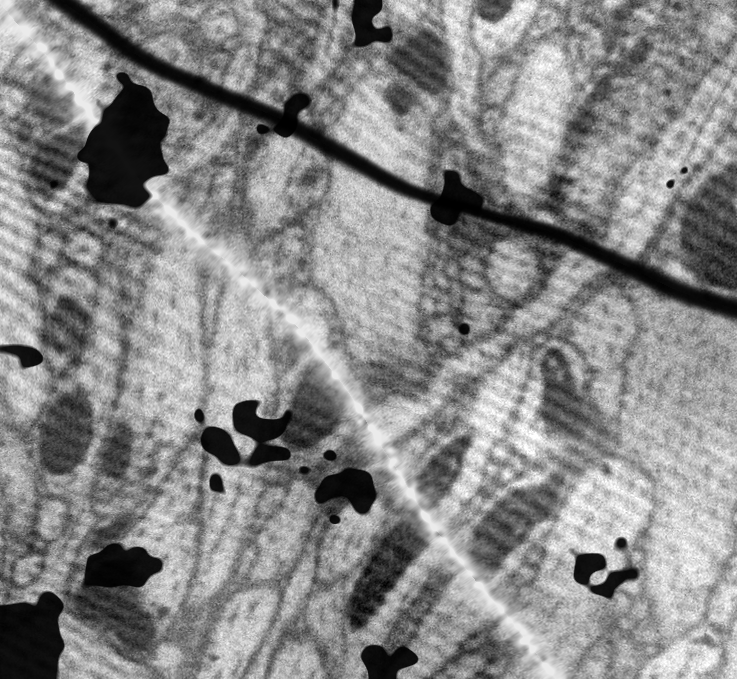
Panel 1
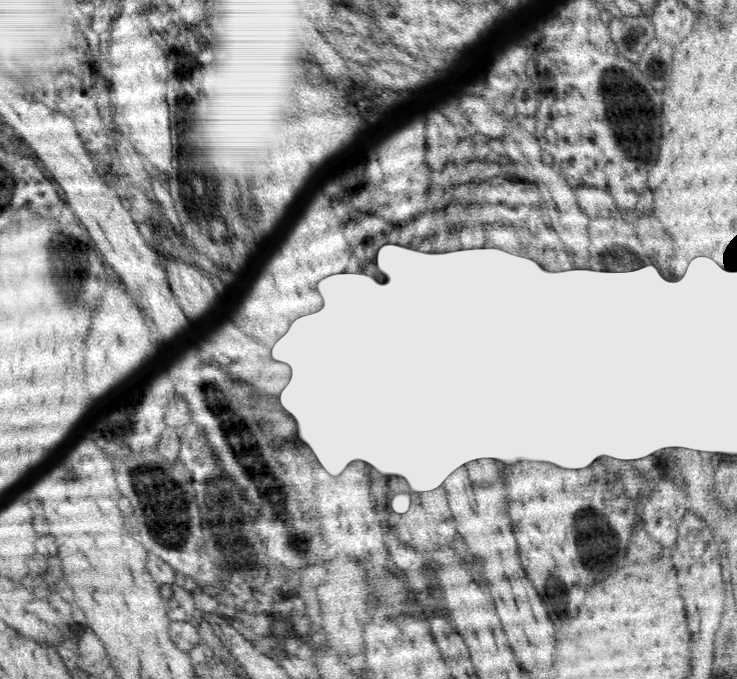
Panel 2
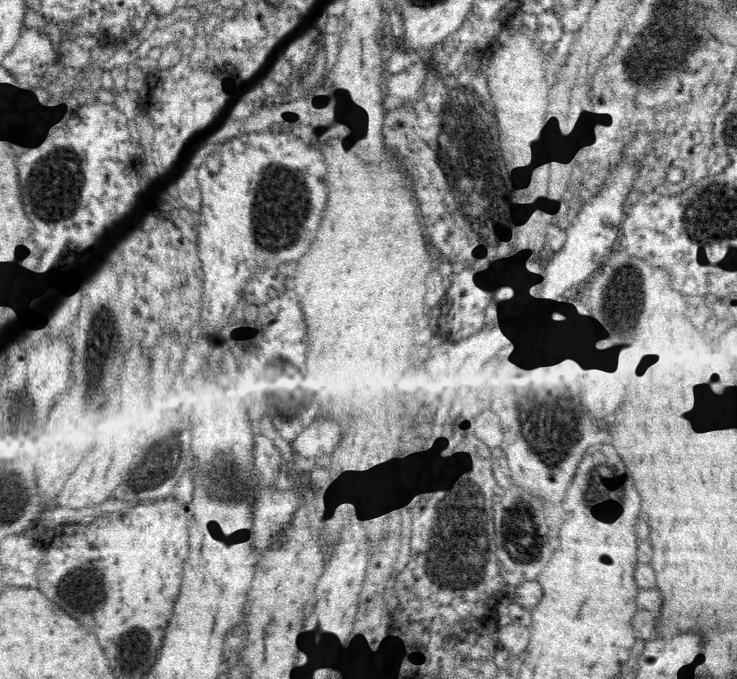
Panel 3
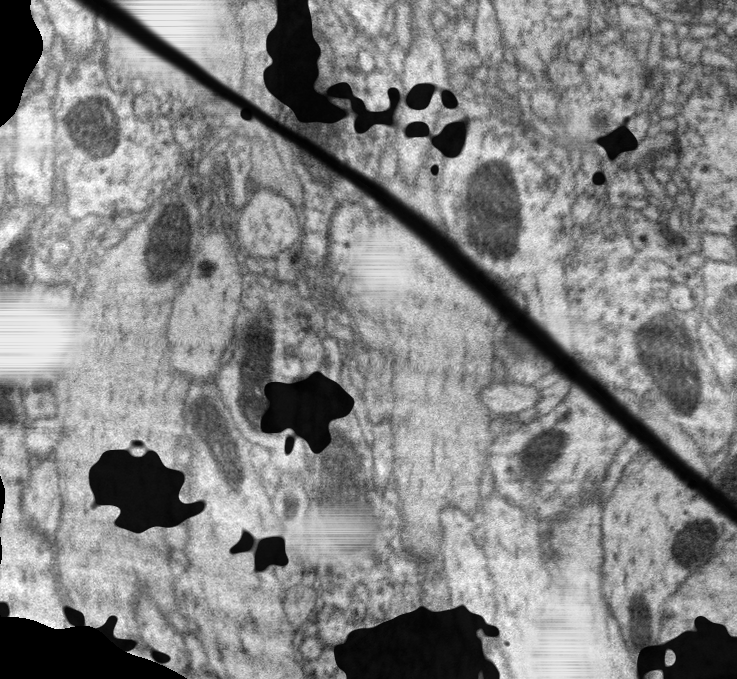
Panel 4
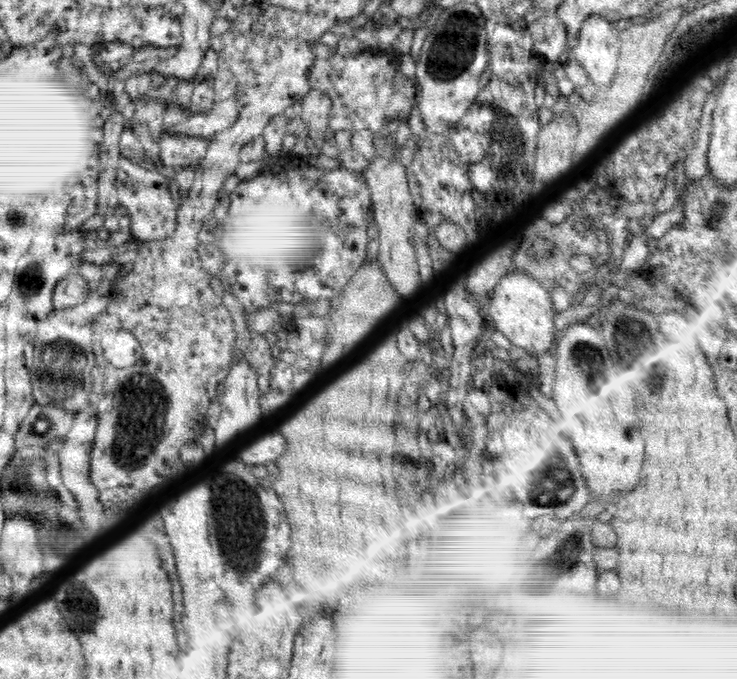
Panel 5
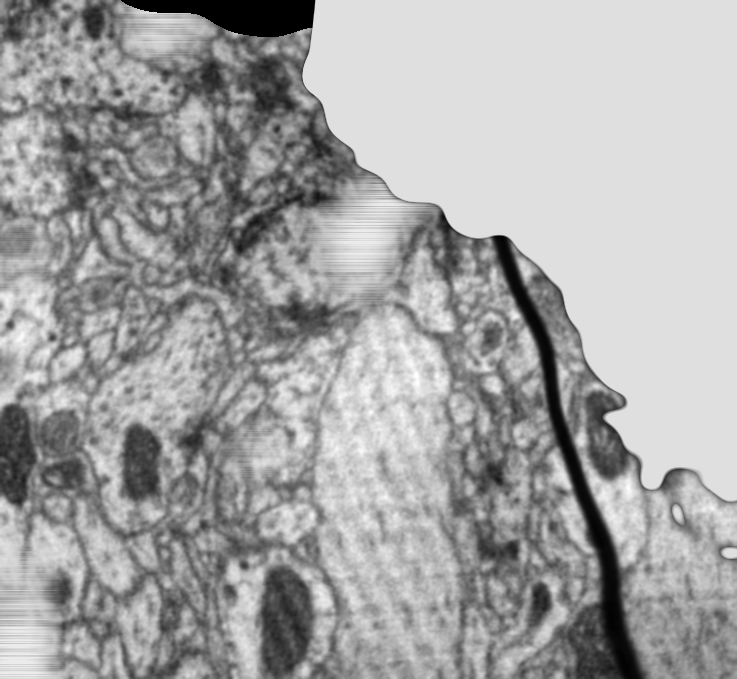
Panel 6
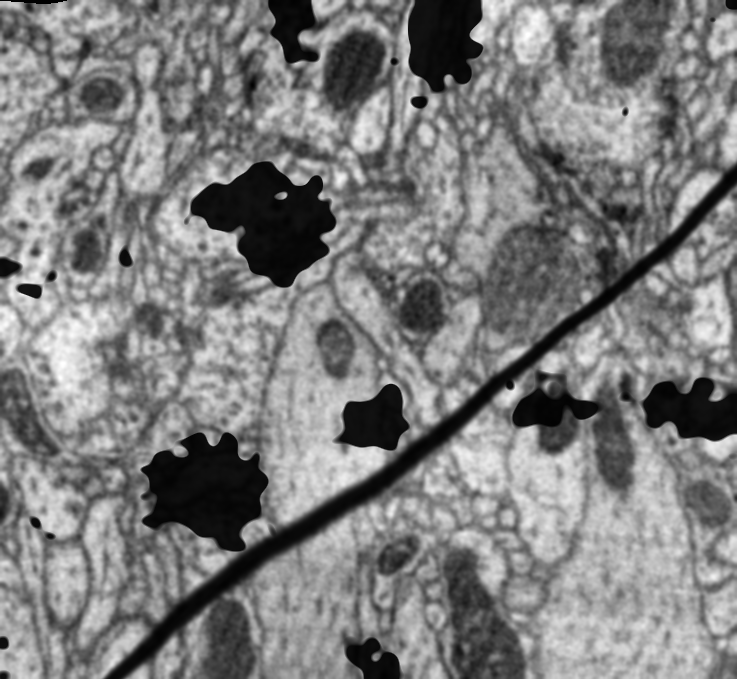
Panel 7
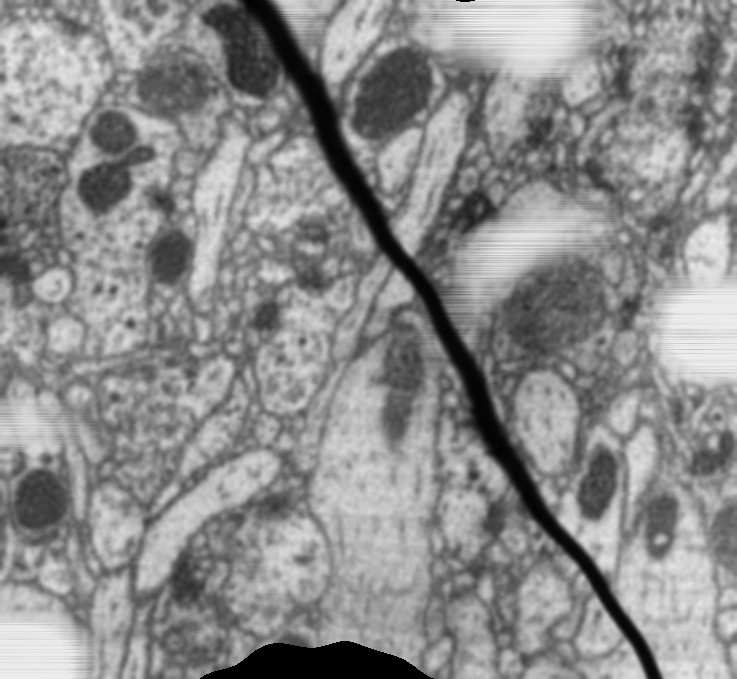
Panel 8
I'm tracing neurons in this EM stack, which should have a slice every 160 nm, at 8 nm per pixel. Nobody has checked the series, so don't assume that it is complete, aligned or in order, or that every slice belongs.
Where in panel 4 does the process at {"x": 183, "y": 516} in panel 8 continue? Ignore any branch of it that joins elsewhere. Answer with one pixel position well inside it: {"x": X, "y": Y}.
{"x": 507, "y": 400}

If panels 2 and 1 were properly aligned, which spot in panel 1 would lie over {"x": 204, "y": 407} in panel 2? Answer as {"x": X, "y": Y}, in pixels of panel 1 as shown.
{"x": 485, "y": 434}

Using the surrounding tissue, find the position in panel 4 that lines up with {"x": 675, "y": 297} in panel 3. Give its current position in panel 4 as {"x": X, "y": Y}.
{"x": 124, "y": 215}

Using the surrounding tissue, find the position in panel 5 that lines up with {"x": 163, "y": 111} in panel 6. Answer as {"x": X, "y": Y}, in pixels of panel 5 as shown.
{"x": 165, "y": 56}

